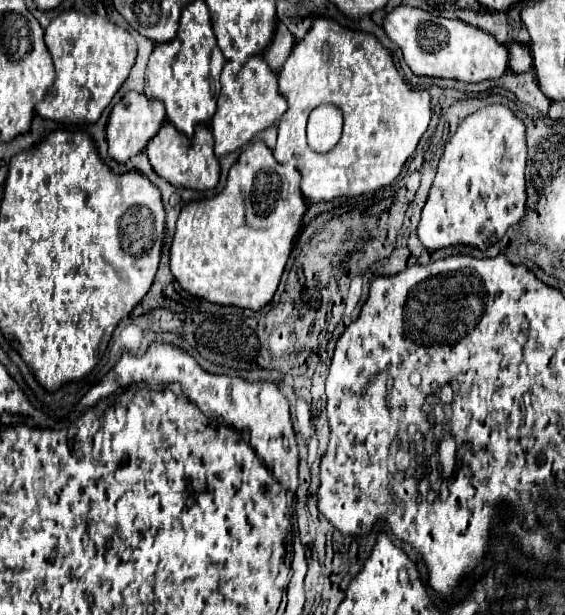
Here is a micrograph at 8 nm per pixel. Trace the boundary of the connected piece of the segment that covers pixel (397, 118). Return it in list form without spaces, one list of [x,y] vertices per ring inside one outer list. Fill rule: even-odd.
[[[317,19],[309,33],[293,47],[289,59],[279,73],[279,91],[289,101],[289,109],[279,121],[279,137],[273,149],[277,161],[295,161],[301,169],[303,195],[317,201],[333,201],[335,197],[357,197],[389,185],[401,173],[405,161],[415,151],[421,135],[431,121],[429,91],[411,89],[399,75],[391,53],[377,41],[375,35],[363,31],[349,31],[331,19]],[[321,103],[335,103],[345,113],[345,129],[341,141],[325,155],[311,153],[305,139],[305,125],[309,113]]]

